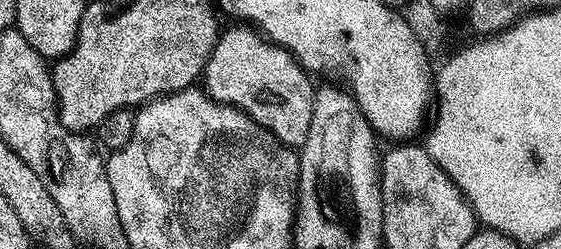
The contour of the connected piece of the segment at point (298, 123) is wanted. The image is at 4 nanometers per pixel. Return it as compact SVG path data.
M233 25L230 31L222 30L217 36L217 43L213 46L213 52L203 72L203 90L215 102L228 103L230 107L237 107L250 115L260 127L264 127L277 140L278 144L290 149L299 149L305 144L305 138L311 129L315 86L313 87L309 79L312 79L310 72L298 63L290 51L284 51L276 43L269 42L256 30Z

